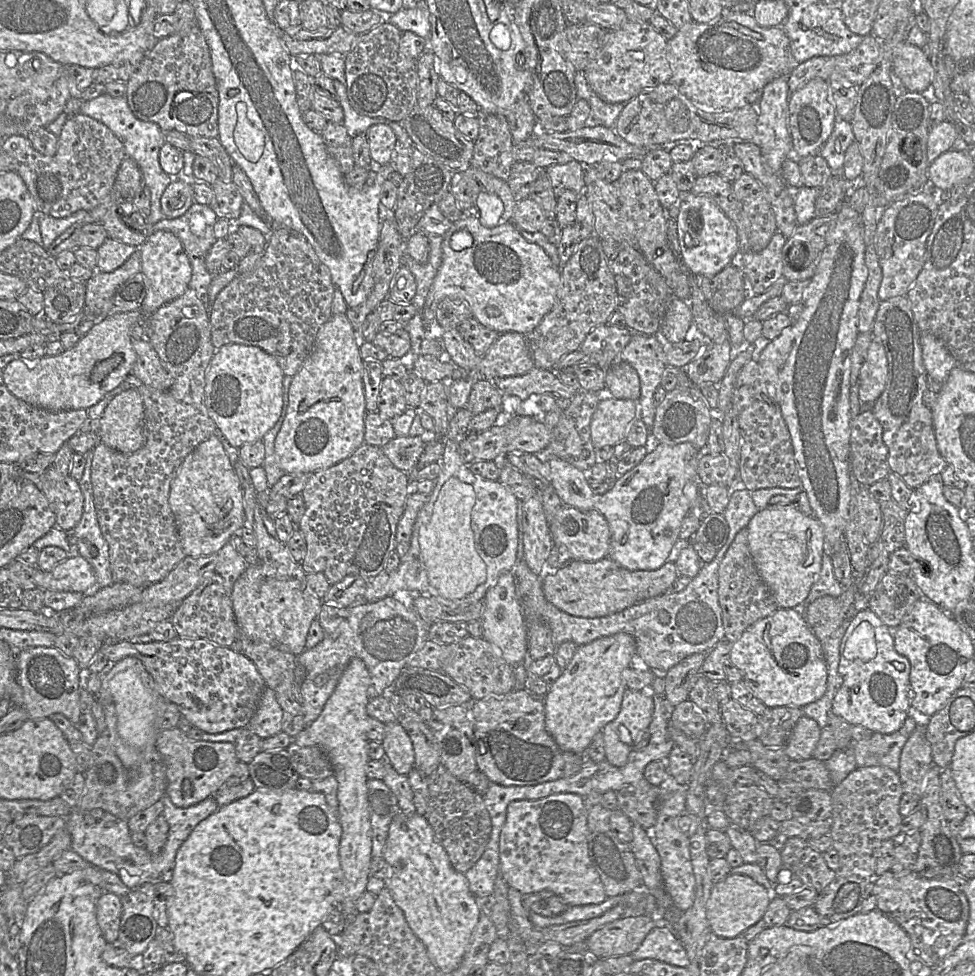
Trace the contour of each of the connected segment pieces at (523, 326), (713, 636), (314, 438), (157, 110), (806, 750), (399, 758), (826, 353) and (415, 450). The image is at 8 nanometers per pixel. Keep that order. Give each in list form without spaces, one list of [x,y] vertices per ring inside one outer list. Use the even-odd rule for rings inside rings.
[[[465,213],[446,232],[442,252],[442,264],[424,303],[429,318],[435,318],[437,304],[449,298],[466,302],[472,317],[499,334],[517,332],[527,335],[539,325],[556,302],[561,283],[561,267],[555,267],[547,253],[539,245],[528,242],[512,222],[488,228],[480,223],[476,215]]]
[[[743,484],[732,487],[728,506],[723,513],[729,526],[728,538],[722,548],[717,551],[714,559],[707,564],[702,564],[698,574],[681,591],[669,591],[610,616],[597,618],[572,616],[546,600],[542,587],[543,578],[534,574],[523,560],[519,564],[515,564],[511,570],[515,578],[518,602],[520,604],[521,596],[529,596],[535,602],[536,609],[552,630],[555,650],[566,641],[573,642],[580,647],[602,637],[627,633],[635,639],[636,655],[643,663],[652,671],[667,673],[686,657],[695,653],[707,653],[724,639],[725,631],[718,601],[719,565],[736,534],[748,526],[758,511],[750,490],[746,489]],[[661,611],[669,613],[669,624],[663,625],[660,622],[659,613]]]
[[[346,314],[332,315],[320,327],[311,352],[292,377],[286,414],[275,438],[275,453],[286,474],[329,468],[365,443],[367,411],[360,343]]]
[[[200,27],[194,28],[187,35],[173,33],[158,40],[138,64],[126,86],[128,105],[138,119],[154,122],[163,131],[176,130],[188,136],[218,137],[219,92],[212,70],[210,49]]]
[[[801,716],[785,745],[785,752],[789,758],[796,761],[813,758],[813,752],[819,741],[821,730],[815,720]]]
[[[398,721],[386,724],[382,746],[384,761],[399,774],[408,775],[414,768],[415,754],[411,738]]]
[[[847,204],[837,211],[837,221],[827,237],[814,276],[803,293],[804,310],[800,318],[771,340],[759,355],[761,373],[775,391],[782,417],[790,433],[796,470],[807,493],[813,516],[824,530],[824,554],[831,557],[831,547],[845,539],[851,500],[850,472],[850,369],[851,354],[858,336],[860,297],[868,277],[865,265],[865,244],[860,214]]]
[[[404,436],[390,440],[381,450],[396,468],[410,473],[416,468],[424,447],[425,442],[421,437]]]

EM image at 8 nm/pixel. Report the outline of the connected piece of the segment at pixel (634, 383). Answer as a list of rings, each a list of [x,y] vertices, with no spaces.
[[[617,361],[606,370],[605,386],[613,398],[634,401],[640,398],[639,376],[627,362]]]

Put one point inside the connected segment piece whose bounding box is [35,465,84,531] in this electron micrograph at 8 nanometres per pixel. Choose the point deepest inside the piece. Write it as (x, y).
(65, 498)

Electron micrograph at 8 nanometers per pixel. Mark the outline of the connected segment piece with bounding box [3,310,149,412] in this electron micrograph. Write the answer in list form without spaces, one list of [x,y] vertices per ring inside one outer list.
[[[141,310],[116,313],[95,324],[78,343],[57,356],[44,356],[39,360],[15,359],[3,369],[3,384],[12,395],[27,404],[50,412],[88,409],[97,404],[108,392],[122,384],[136,362],[130,330],[138,322],[146,332],[146,319]]]

